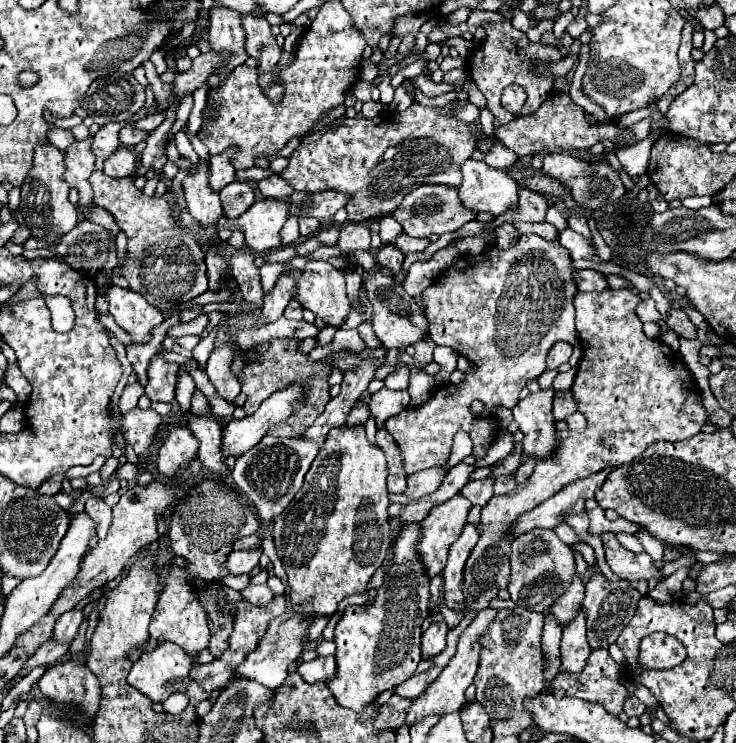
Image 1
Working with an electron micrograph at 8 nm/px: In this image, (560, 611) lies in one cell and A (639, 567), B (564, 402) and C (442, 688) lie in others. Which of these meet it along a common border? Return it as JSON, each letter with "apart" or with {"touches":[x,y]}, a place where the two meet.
{"A":"apart","B":"apart","C":"apart"}

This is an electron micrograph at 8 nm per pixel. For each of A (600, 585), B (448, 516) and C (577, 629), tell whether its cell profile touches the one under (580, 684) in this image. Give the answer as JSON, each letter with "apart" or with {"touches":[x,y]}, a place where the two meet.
{"A":{"touches":[599,648]},"B":"apart","C":{"touches":[576,672]}}

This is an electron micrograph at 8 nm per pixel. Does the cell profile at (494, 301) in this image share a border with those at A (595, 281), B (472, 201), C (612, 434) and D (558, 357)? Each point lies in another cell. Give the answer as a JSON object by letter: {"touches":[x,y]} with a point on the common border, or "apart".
{"A":{"touches":[575,281]},"B":"apart","C":{"touches":[574,319]},"D":{"touches":[553,345]}}

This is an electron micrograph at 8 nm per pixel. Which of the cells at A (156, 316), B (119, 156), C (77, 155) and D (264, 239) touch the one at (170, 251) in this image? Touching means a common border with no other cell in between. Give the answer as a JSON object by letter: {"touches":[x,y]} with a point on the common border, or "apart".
{"A":{"touches":[147,300]},"B":{"touches":[115,177]},"C":{"touches":[91,187]},"D":"apart"}

